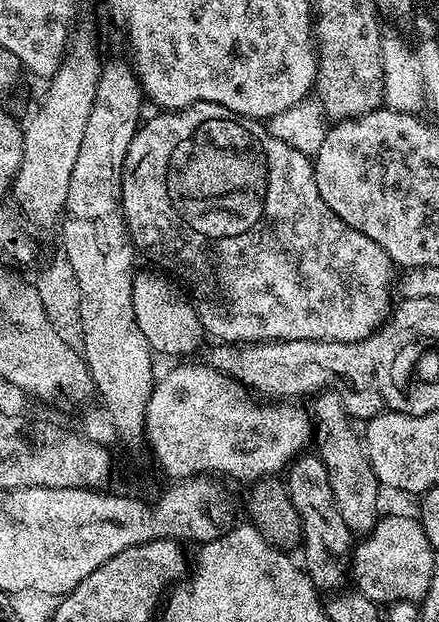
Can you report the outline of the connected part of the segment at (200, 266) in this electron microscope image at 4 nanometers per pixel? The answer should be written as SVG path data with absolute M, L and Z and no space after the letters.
M198 102L183 110L160 110L143 121L137 128L134 138L130 142L130 150L126 150L126 162L124 163L124 173L122 174L122 210L126 218L126 226L128 233L132 235L132 242L137 253L145 252L150 259L153 260L157 269L163 270L165 273L171 274L173 277L181 276L188 283L187 291L190 293L190 299L196 305L196 313L202 322L205 333L209 337L213 336L216 342L259 342L262 340L333 340L334 342L358 342L366 339L370 334L374 334L384 321L388 319L393 307L392 292L394 296L394 276L392 280L392 271L394 265L392 259L386 254L386 250L382 250L382 246L378 246L378 242L374 242L370 238L366 238L366 234L362 234L358 230L354 230L346 222L342 222L342 218L338 218L338 214L334 214L334 210L330 210L330 206L326 206L326 202L322 202L322 198L318 194L318 182L316 175L312 169L313 161L310 159L309 153L294 150L294 146L286 146L286 142L278 142L278 138L274 138L274 134L268 132L267 127L261 121L251 120L245 116L234 114L230 110L226 110L226 106L218 106L214 102Z

